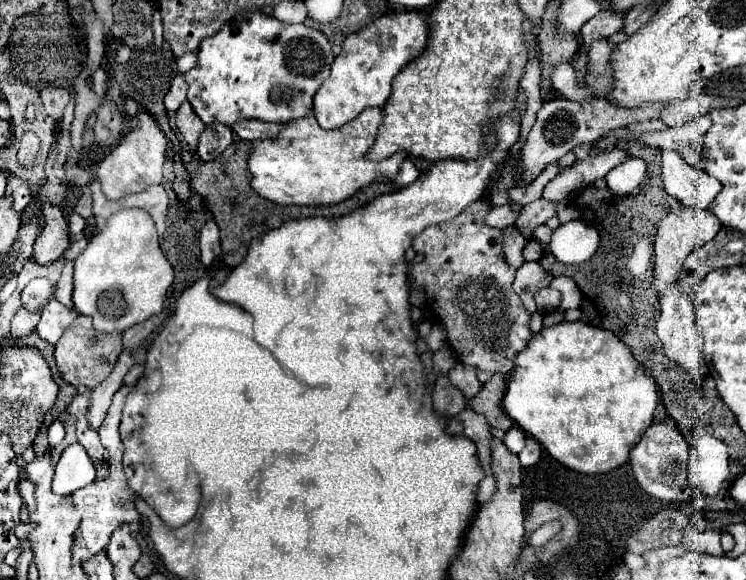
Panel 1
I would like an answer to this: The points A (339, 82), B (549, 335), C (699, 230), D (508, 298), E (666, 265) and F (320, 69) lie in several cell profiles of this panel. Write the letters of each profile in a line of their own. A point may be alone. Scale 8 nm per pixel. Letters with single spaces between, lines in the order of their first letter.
A
B
C E
D
F

